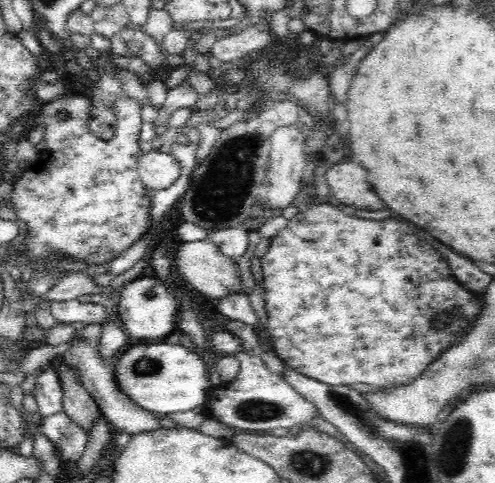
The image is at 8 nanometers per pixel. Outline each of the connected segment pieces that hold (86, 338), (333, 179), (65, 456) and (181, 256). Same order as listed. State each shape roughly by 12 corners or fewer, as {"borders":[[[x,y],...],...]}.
{"borders":[[[88,324],[62,356],[110,427],[128,435],[160,431],[160,416],[132,402],[100,355]],[[348,159],[326,170],[335,203],[384,210],[366,172]],[[64,411],[33,420],[64,462],[78,462],[88,433]],[[206,239],[180,241],[181,281],[220,301],[245,294],[237,263]]]}

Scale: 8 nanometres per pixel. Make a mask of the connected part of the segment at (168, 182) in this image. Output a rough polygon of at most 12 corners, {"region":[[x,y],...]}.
{"region":[[143,153],[137,168],[154,192],[172,186],[181,171],[172,153]]}

